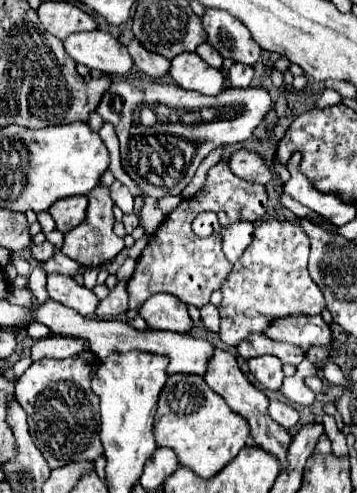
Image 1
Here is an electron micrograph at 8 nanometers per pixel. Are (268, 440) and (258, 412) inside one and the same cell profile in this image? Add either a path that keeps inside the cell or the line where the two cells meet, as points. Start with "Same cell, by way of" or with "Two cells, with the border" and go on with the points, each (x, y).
Same cell, by way of (265, 441), (262, 430)

